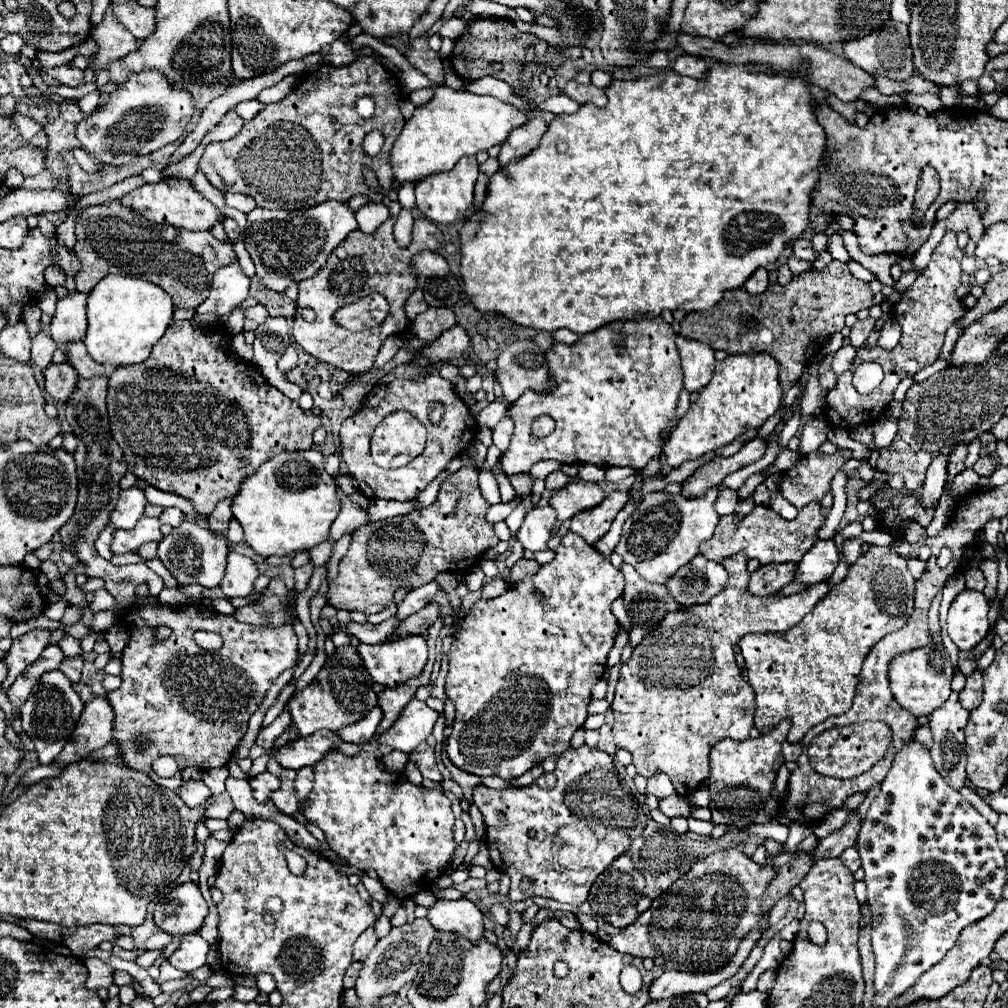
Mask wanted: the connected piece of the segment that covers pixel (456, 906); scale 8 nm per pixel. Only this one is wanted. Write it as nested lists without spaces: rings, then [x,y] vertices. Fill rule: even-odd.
[[[465,898],[455,900],[455,902],[437,900],[429,908],[427,918],[429,918],[429,922],[433,922],[433,926],[437,930],[461,934],[471,944],[477,944],[485,932],[485,926],[483,926],[485,914],[473,902],[469,902]]]

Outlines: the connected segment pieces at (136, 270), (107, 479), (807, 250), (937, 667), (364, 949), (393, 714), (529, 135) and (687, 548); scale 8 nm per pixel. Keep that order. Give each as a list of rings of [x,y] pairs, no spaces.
[[[111,200],[111,202],[99,204],[99,206],[85,208],[77,216],[75,236],[77,236],[77,244],[75,244],[73,250],[77,252],[77,256],[83,264],[83,268],[75,276],[75,280],[77,280],[79,292],[85,292],[85,294],[89,294],[91,288],[99,280],[103,280],[105,276],[121,274],[121,276],[143,278],[147,282],[153,282],[153,284],[161,286],[173,298],[175,308],[195,308],[197,304],[201,304],[205,300],[205,296],[209,296],[209,288],[211,288],[215,270],[237,262],[237,254],[235,254],[235,248],[233,248],[231,240],[217,240],[209,230],[189,232],[189,230],[183,230],[183,228],[153,224],[153,222],[145,220],[141,214],[121,206],[119,200]]]
[[[97,376],[97,380],[81,380],[77,382],[77,390],[67,402],[65,408],[67,422],[73,428],[73,434],[79,440],[77,450],[73,452],[77,462],[77,476],[79,476],[79,502],[73,520],[61,528],[59,536],[65,546],[71,546],[79,554],[79,562],[85,564],[87,576],[99,576],[105,580],[105,588],[117,598],[121,606],[131,606],[135,600],[135,590],[141,584],[147,584],[151,594],[157,596],[163,590],[163,580],[149,570],[145,564],[131,564],[131,566],[113,566],[109,560],[101,558],[95,550],[95,538],[109,522],[109,512],[113,504],[117,504],[119,496],[119,478],[127,472],[127,464],[123,460],[123,452],[113,440],[107,424],[107,378]]]
[[[799,238],[793,242],[793,254],[797,258],[809,260],[809,262],[815,262],[819,258],[819,252],[815,252],[815,248],[811,246],[811,242],[807,238]]]
[[[927,644],[907,654],[899,654],[889,664],[889,682],[895,700],[917,718],[929,716],[933,710],[941,708],[941,704],[949,698],[951,678],[953,678],[953,666],[949,654],[945,646],[939,644]]]
[[[367,928],[367,930],[355,940],[355,944],[353,944],[353,958],[359,958],[359,960],[353,960],[353,964],[351,964],[351,966],[353,966],[353,972],[351,972],[351,976],[345,976],[345,980],[349,980],[349,986],[355,986],[357,976],[359,976],[363,964],[365,964],[365,954],[369,954],[369,950],[371,950],[375,944],[377,944],[377,936],[375,936],[375,932],[373,932],[371,928]]]
[[[433,660],[427,662],[425,670],[423,670],[417,678],[413,678],[413,680],[401,684],[401,686],[397,686],[397,688],[385,688],[385,690],[379,694],[379,706],[383,708],[383,720],[381,720],[379,728],[377,728],[377,736],[383,734],[383,732],[387,732],[387,730],[393,726],[393,722],[401,716],[401,710],[405,708],[405,704],[413,698],[415,690],[417,690],[419,686],[423,686],[423,684],[429,684],[431,668],[433,668]]]
[[[531,118],[531,122],[525,122],[521,124],[521,128],[515,128],[509,134],[509,138],[503,142],[503,148],[497,156],[501,168],[533,152],[539,146],[539,140],[545,134],[545,130],[547,130],[547,124],[541,118]]]
[[[759,460],[729,474],[725,480],[711,490],[705,492],[705,496],[697,500],[685,500],[679,494],[675,496],[665,496],[663,492],[653,492],[647,494],[633,516],[629,516],[623,524],[621,532],[621,542],[615,546],[615,552],[623,558],[625,564],[631,564],[647,582],[655,584],[667,584],[675,572],[691,562],[699,554],[699,544],[703,540],[709,540],[713,536],[713,530],[719,522],[719,514],[715,512],[715,500],[721,488],[731,488],[739,490],[742,484],[755,472],[759,472]]]

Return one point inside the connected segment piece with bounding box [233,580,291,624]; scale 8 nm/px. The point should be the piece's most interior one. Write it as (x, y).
(271, 608)

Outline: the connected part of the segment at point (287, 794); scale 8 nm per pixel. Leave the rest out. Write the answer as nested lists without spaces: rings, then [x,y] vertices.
[[[283,772],[283,776],[279,776],[279,778],[281,778],[281,788],[277,792],[273,792],[271,800],[277,804],[277,808],[283,814],[293,816],[299,810],[299,800],[297,800],[297,792],[293,788],[293,780],[287,778],[287,772]]]

